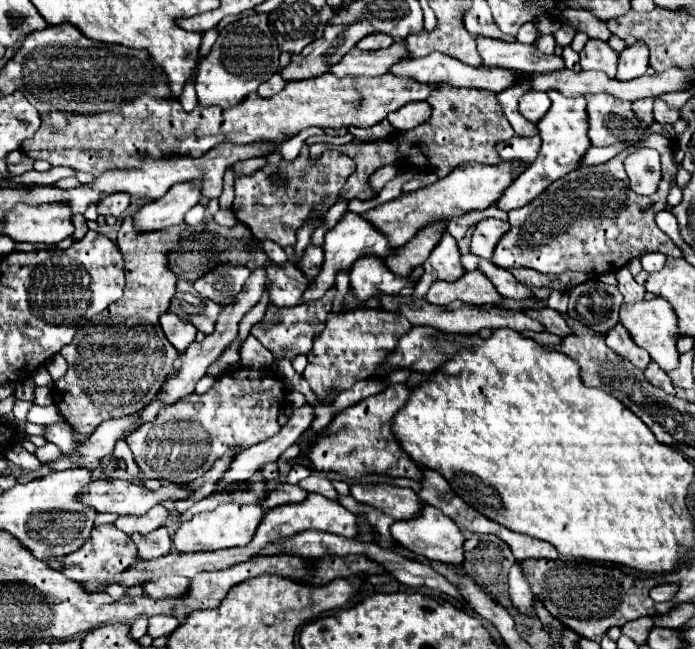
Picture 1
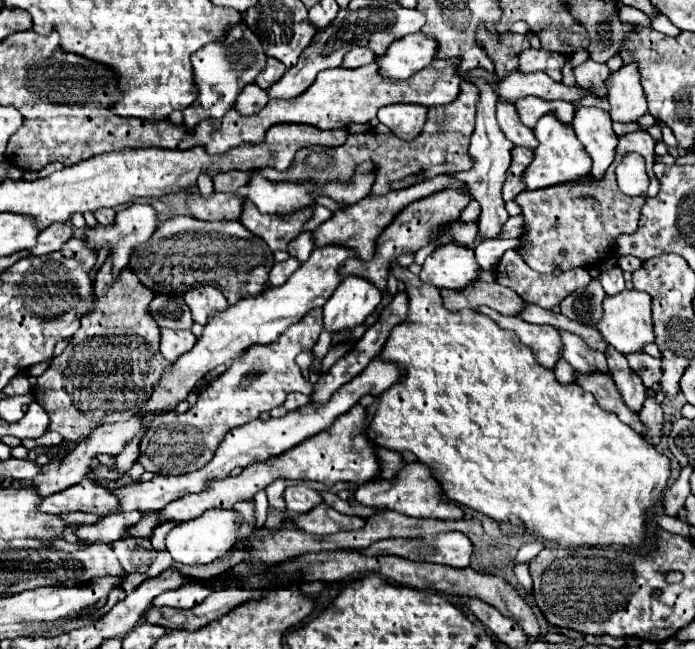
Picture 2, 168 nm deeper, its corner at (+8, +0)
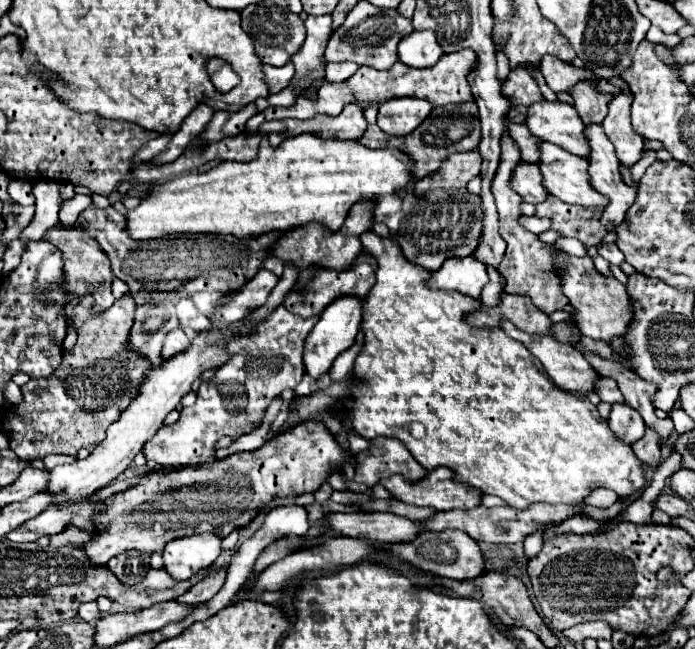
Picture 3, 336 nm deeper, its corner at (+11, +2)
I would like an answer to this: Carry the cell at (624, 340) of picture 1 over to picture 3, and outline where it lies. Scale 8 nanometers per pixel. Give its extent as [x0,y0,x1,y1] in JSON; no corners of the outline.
[610,402,644,442]

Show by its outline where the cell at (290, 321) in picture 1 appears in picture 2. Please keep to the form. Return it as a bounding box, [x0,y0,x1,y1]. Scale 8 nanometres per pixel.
[139,308,323,476]

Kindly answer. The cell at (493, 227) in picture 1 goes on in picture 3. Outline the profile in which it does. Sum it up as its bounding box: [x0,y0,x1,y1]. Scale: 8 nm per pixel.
[518,216,550,234]

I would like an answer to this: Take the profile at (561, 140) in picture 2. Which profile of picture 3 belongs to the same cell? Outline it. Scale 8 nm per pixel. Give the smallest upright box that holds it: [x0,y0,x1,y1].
[540,142,608,206]

